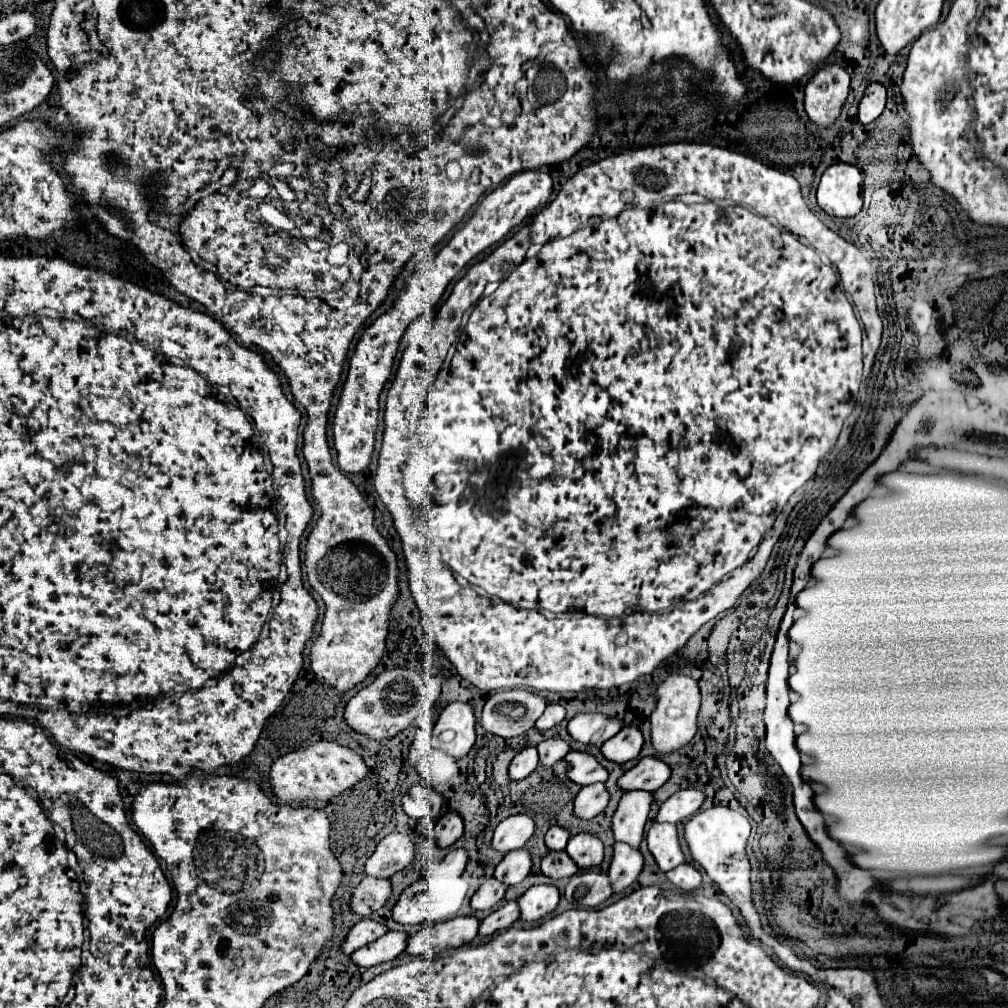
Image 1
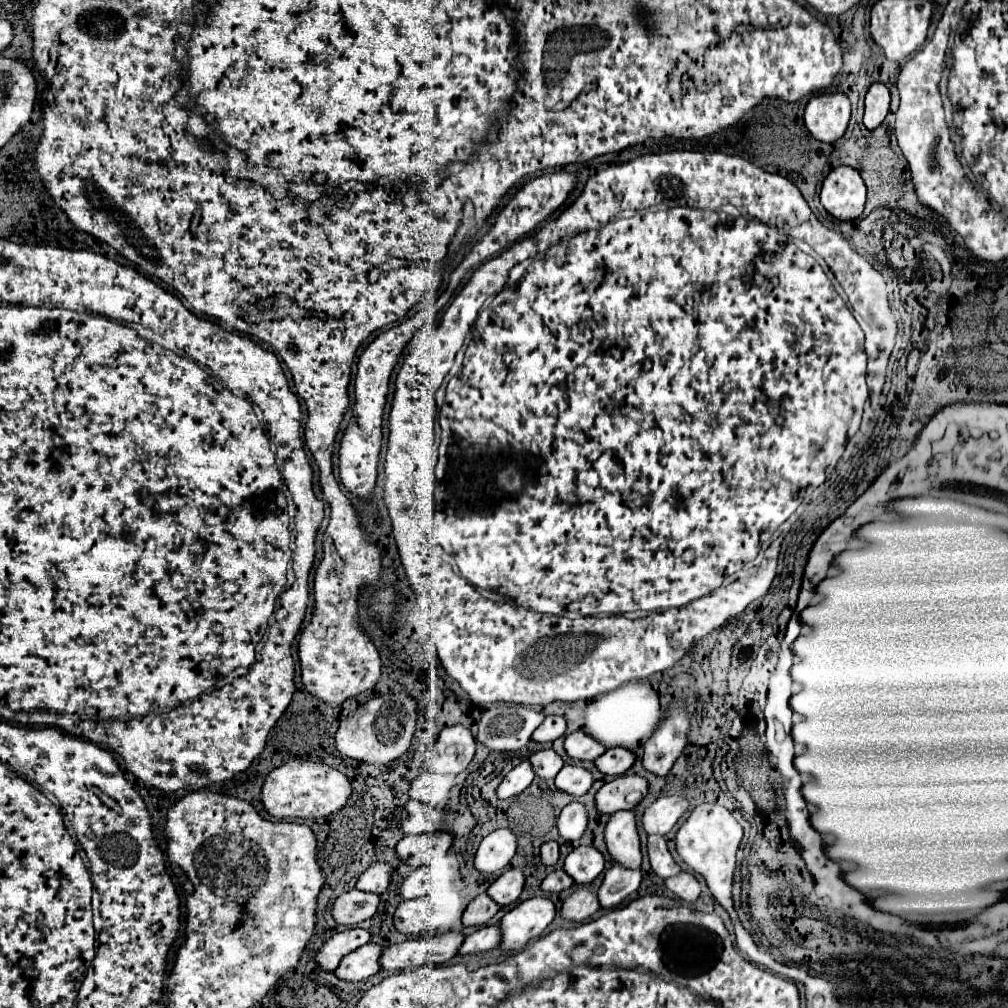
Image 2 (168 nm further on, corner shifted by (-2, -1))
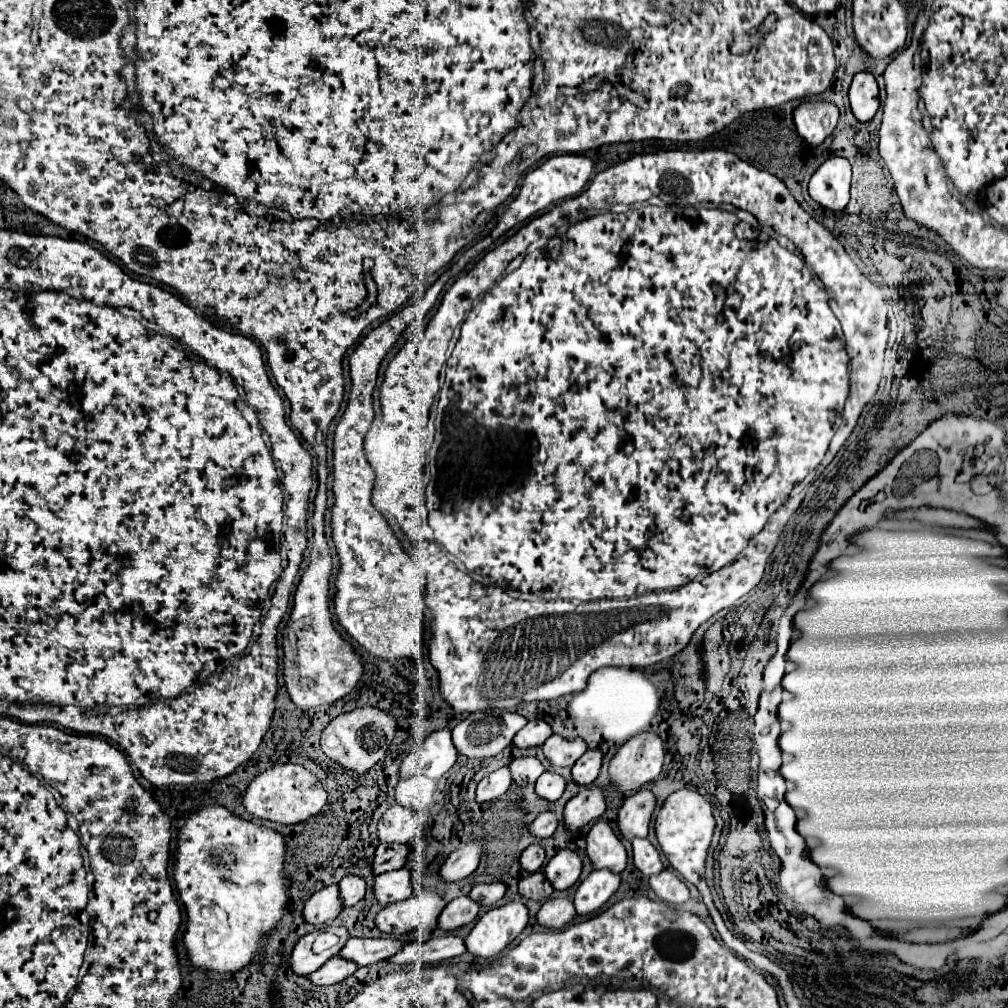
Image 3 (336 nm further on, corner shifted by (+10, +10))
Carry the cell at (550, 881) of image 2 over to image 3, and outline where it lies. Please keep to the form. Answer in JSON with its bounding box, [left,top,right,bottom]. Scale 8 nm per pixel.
[519,871,553,901]

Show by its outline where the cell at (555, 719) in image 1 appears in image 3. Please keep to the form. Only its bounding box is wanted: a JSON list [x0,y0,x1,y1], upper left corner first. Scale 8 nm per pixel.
[513,719,551,747]

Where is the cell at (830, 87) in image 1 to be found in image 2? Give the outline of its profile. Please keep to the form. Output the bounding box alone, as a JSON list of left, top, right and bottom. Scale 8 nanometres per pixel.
[805,92,851,142]

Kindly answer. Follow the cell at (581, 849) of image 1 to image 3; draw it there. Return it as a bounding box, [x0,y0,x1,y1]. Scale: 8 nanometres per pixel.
[545,849,583,891]

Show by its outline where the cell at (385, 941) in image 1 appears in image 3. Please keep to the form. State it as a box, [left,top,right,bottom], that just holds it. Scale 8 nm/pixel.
[309,955,357,985]

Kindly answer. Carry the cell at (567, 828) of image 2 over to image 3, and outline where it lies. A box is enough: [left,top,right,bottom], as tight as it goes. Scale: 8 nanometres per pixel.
[529,811,559,837]

